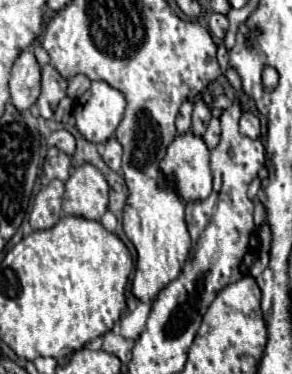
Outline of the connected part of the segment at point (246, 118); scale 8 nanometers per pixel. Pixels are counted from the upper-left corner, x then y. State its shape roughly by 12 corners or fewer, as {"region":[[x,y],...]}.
{"region":[[242,112],[240,132],[248,138],[260,136],[260,120]]}

